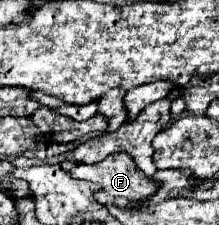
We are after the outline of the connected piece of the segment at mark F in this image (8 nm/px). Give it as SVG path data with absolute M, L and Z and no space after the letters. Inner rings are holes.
M114 152L98 164L76 164L70 170L70 176L98 184L100 188L94 192L94 198L100 204L118 204L118 208L136 208L138 200L148 198L158 188L158 184L154 184L152 178L148 178L140 168L136 168L134 160L124 152Z

